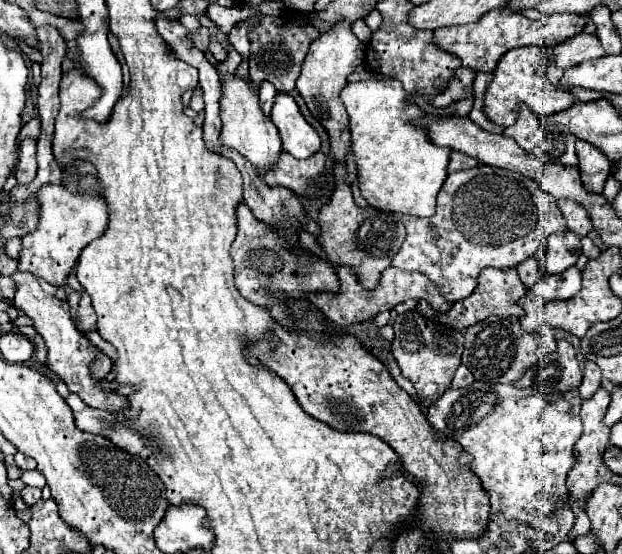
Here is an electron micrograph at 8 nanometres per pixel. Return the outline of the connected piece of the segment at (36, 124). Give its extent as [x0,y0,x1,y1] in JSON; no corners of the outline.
[17,116,41,144]

